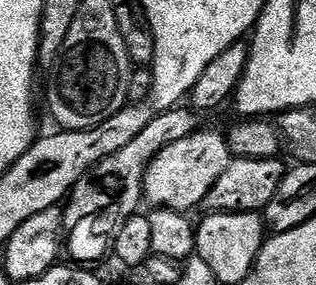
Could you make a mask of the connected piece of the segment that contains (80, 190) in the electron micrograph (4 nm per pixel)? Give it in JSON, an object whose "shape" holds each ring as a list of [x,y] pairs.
{"shape":[[[180,106],[158,116],[147,123],[145,130],[127,143],[117,154],[109,154],[91,171],[87,172],[71,189],[71,195],[63,208],[63,231],[65,233],[65,252],[71,255],[70,263],[75,266],[95,266],[112,259],[117,234],[121,234],[125,222],[140,211],[139,203],[145,200],[143,179],[147,168],[173,142],[181,142],[181,138],[189,138],[200,131],[200,117],[190,107]]]}

